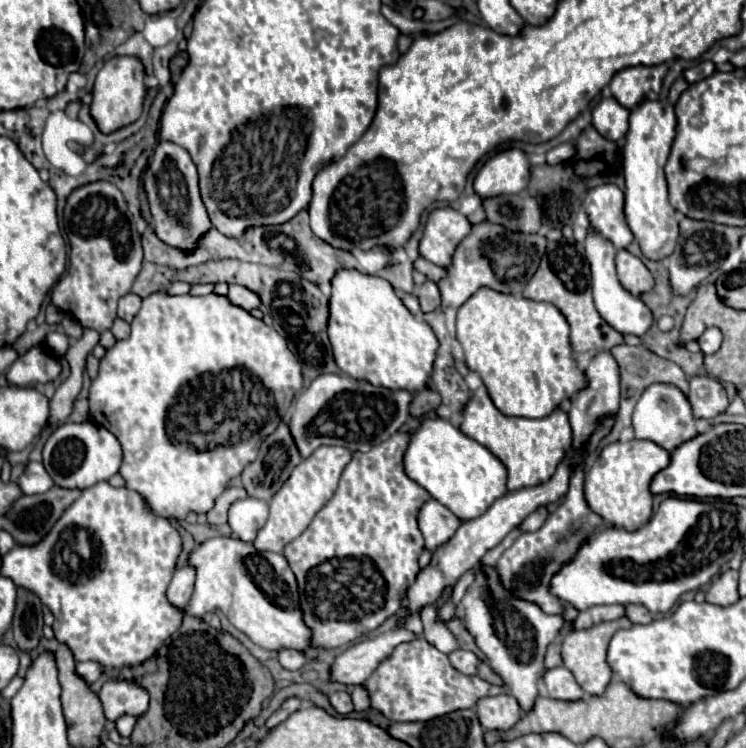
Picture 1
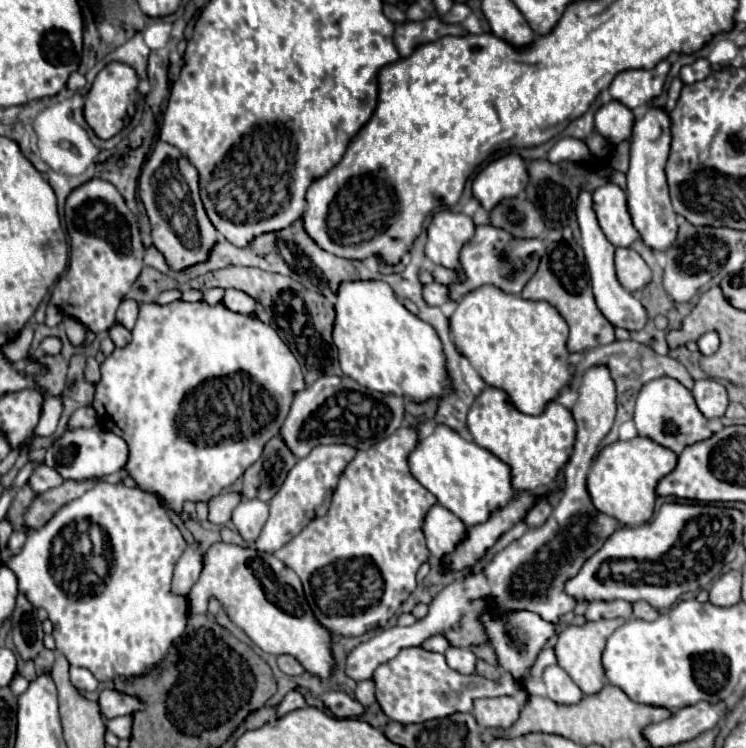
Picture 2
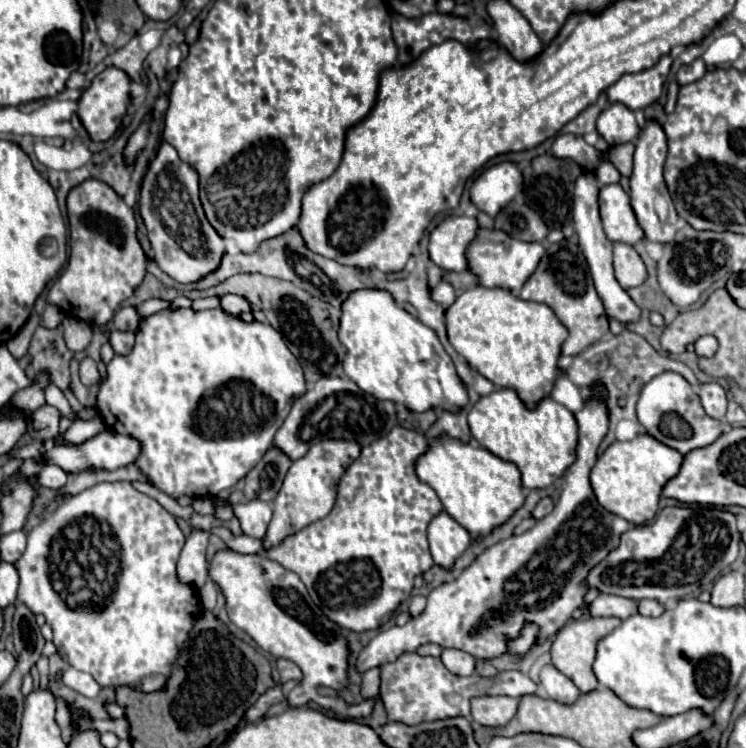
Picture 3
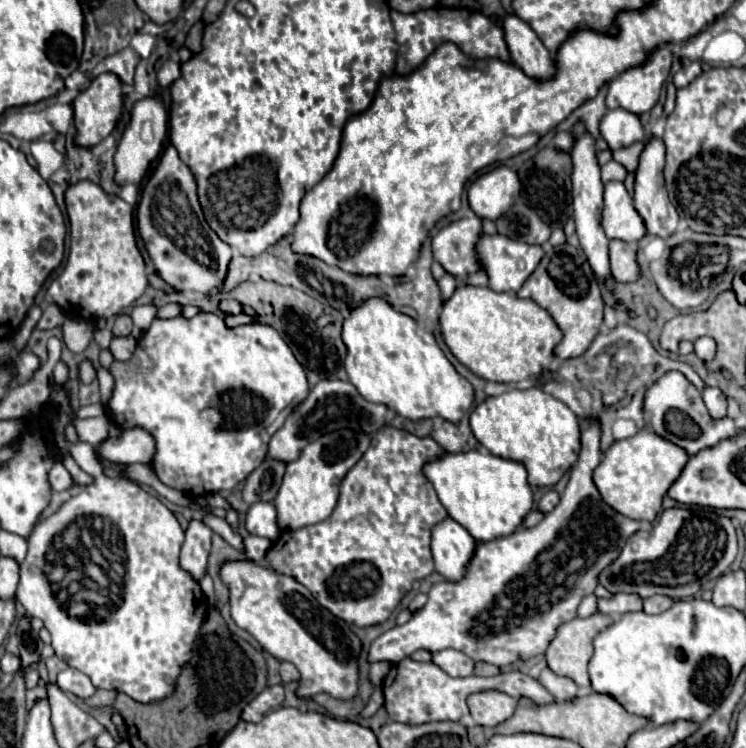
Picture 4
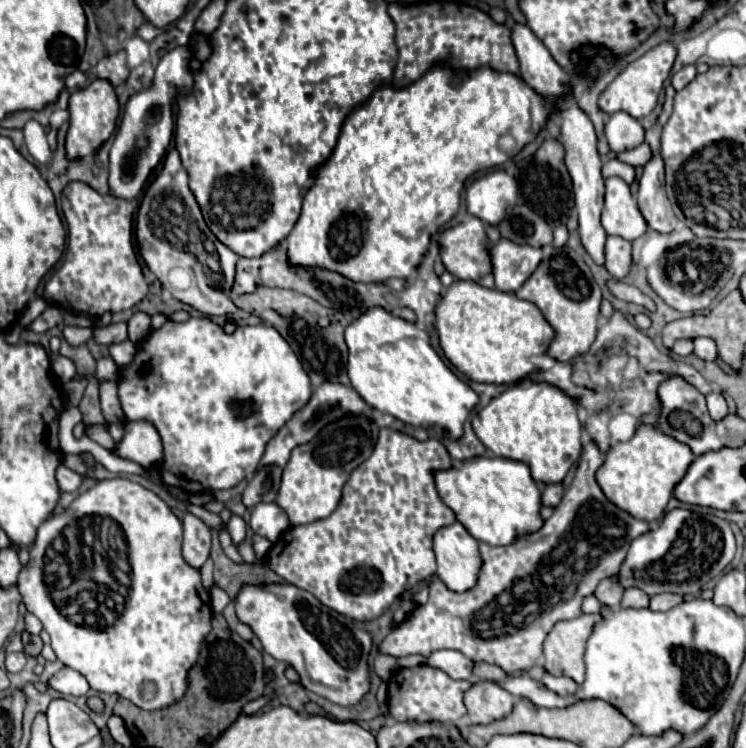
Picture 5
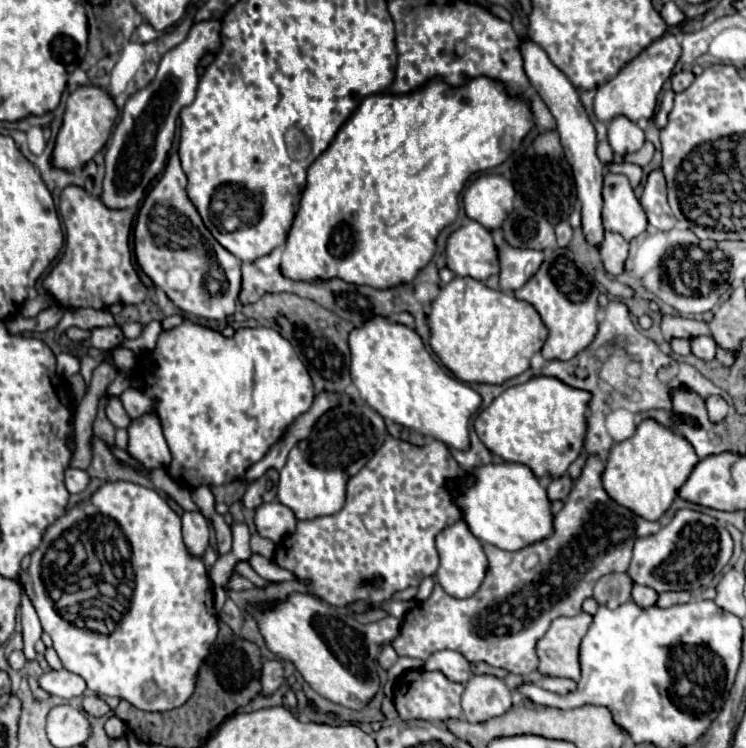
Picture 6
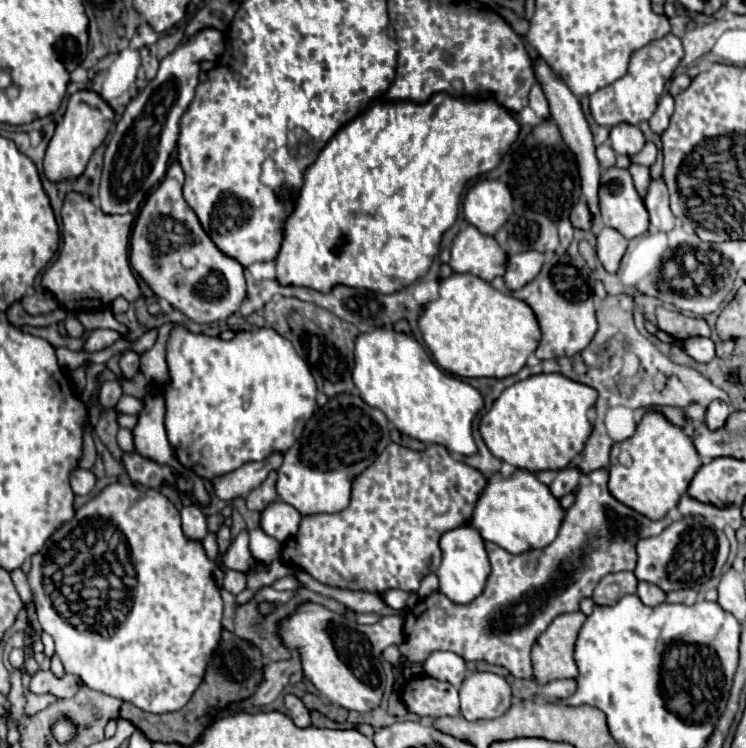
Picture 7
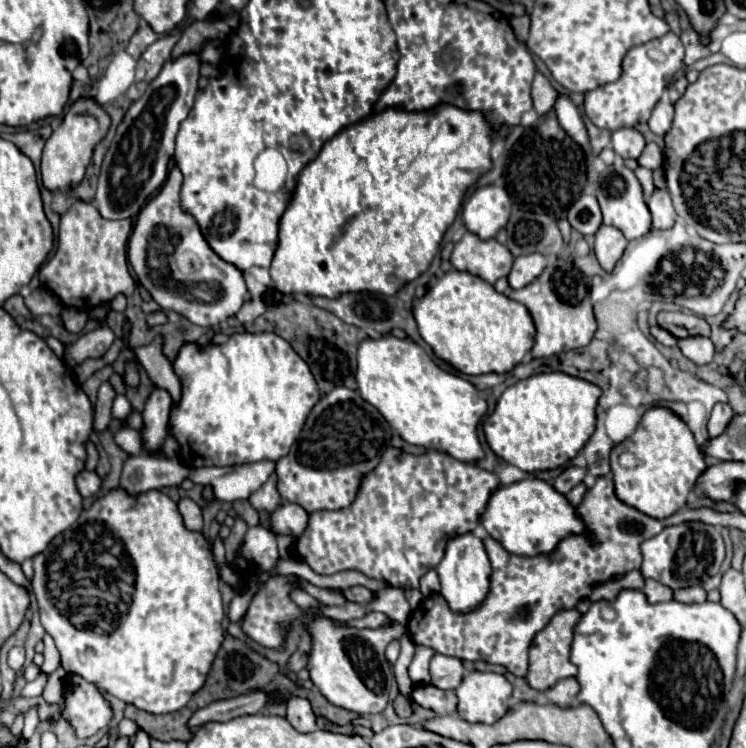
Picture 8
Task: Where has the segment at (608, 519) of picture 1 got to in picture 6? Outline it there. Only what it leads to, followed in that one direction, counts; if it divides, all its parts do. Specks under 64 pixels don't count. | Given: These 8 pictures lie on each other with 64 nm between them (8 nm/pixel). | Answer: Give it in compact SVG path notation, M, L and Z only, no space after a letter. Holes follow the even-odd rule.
M644 420L632 438L612 446L602 472L602 484L612 500L636 512L636 516L644 520L660 520L698 460L700 458L688 440L676 436L654 420Z

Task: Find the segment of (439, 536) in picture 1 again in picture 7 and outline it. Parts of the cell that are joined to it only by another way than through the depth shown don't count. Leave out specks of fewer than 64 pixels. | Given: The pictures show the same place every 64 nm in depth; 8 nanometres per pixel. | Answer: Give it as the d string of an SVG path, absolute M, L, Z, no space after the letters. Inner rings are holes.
M462 524L460 528L444 532L444 536L440 538L440 550L442 550L442 564L436 570L436 576L440 580L440 592L446 594L456 604L472 602L484 590L486 578L490 574L490 562L484 550L482 536L470 524Z

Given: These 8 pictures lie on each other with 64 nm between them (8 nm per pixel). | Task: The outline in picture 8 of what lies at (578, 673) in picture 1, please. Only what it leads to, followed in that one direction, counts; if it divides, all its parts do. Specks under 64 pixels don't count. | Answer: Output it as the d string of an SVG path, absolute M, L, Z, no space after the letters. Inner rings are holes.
M560 610L548 626L536 634L532 646L530 646L530 668L528 668L528 684L536 690L546 690L552 684L556 684L562 678L576 676L578 668L570 662L570 644L574 636L574 626L580 622L580 612L578 610Z

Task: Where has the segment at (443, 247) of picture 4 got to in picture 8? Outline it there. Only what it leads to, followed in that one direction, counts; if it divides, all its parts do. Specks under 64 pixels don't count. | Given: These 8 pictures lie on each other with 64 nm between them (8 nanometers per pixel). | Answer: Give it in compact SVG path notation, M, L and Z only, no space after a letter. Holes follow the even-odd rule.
M468 230L454 244L454 250L450 256L450 262L456 270L480 276L490 284L494 284L502 276L508 276L512 268L512 260L514 256L508 252L504 244L496 242L494 238L482 240Z

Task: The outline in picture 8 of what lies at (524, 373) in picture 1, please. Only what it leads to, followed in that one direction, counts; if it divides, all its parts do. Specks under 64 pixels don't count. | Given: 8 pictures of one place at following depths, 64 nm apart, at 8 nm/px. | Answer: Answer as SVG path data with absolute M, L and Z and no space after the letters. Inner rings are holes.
M450 270L442 278L436 280L436 284L416 300L414 304L414 318L420 330L420 336L424 342L434 350L434 356L446 364L450 364L454 370L462 374L504 374L512 372L516 364L522 362L522 358L532 350L534 336L536 336L536 326L534 320L528 312L528 308L500 292L494 290L492 284L480 280L478 276L472 276L470 272L460 272L460 270Z

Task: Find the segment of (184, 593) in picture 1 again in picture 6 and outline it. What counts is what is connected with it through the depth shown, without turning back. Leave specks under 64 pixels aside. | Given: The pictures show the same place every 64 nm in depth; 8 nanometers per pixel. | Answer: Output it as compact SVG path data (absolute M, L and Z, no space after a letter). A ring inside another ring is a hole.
M184 512L182 534L188 552L196 558L202 558L210 540L210 526L208 520L202 516L202 512Z

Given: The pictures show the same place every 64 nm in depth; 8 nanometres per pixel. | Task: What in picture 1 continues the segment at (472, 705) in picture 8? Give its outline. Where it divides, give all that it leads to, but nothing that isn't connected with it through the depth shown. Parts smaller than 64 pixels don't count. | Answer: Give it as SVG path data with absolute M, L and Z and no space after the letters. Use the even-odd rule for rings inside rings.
M510 694L478 700L476 712L484 730L510 730L520 720L520 706Z

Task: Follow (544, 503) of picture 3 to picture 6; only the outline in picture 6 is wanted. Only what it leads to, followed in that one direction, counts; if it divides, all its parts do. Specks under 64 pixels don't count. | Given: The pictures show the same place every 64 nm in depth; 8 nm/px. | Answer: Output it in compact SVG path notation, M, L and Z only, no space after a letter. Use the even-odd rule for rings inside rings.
M562 476L562 478L556 478L548 484L546 492L548 492L548 498L550 502L556 502L556 500L566 500L568 492L572 488L572 480L568 476Z

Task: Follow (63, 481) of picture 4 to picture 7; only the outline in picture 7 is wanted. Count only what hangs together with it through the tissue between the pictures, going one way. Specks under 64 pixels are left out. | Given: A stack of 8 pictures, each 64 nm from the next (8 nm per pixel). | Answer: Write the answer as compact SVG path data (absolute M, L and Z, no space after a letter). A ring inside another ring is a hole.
M76 468L70 472L70 488L74 494L86 496L94 488L94 482L96 482L96 476L90 470Z

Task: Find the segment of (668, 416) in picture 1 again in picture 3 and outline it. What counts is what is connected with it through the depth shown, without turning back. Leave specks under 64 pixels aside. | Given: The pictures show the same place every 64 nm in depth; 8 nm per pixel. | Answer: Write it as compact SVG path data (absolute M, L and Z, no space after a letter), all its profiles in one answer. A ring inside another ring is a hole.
M664 372L664 374L652 378L652 380L642 388L640 398L638 398L638 406L636 406L636 414L638 414L640 426L642 426L650 436L654 436L656 440L664 442L666 446L670 446L670 448L674 448L674 450L678 450L678 452L690 452L690 450L694 450L694 448L702 448L702 446L706 446L706 444L712 444L712 442L720 436L720 422L714 420L714 418L710 418L710 416L706 416L706 412L702 410L700 398L698 398L698 394L694 392L694 388L692 388L680 374L674 374L674 372ZM670 412L678 414L678 416L692 428L692 436L678 440L678 438L672 438L672 436L664 436L664 434L660 432L662 416L666 416L666 414L670 414Z

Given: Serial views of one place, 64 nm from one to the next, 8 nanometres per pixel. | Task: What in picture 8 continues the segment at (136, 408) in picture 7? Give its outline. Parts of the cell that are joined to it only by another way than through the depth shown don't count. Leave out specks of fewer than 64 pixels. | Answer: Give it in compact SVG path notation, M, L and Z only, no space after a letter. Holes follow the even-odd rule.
M114 400L114 406L112 406L112 416L114 416L114 418L124 420L130 412L132 412L130 400Z

